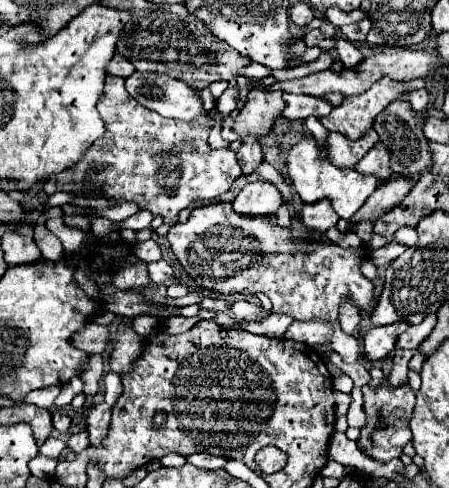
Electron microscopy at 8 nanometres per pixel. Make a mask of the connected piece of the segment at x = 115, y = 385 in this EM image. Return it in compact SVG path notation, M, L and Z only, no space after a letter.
M108 372L104 376L104 402L106 404L114 404L122 394L122 382L120 382L120 376L114 374L114 372Z

